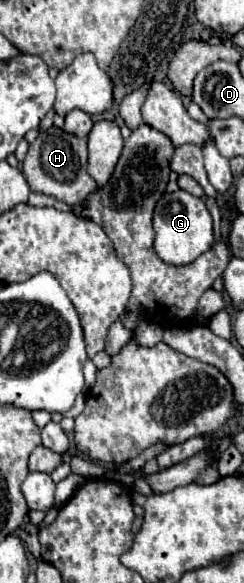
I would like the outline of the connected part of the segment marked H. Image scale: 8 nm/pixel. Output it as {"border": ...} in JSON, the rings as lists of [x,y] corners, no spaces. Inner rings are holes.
{"border":[[[50,127],[48,131],[40,133],[36,141],[30,145],[28,155],[22,163],[22,173],[30,185],[32,191],[52,195],[58,201],[64,201],[66,205],[74,209],[86,209],[86,199],[98,189],[96,181],[88,175],[86,167],[80,167],[78,157],[78,137],[70,135],[58,127]]]}

